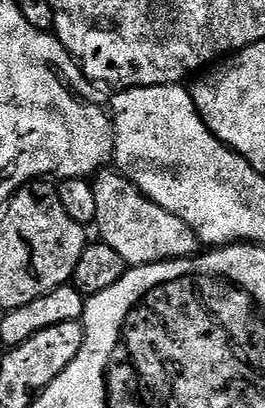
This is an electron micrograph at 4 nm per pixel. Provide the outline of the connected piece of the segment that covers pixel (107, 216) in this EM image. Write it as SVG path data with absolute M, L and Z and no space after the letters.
M102 169L97 172L92 180L95 189L95 230L98 231L100 242L111 245L119 257L129 267L142 267L152 263L162 263L165 259L186 259L188 255L198 254L199 240L197 234L175 213L167 213L155 201L151 201L146 195L135 186L131 180L126 179L120 171L116 169Z

